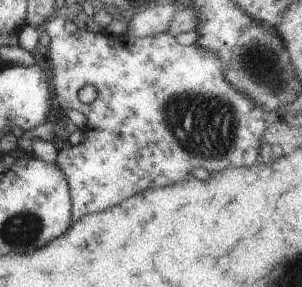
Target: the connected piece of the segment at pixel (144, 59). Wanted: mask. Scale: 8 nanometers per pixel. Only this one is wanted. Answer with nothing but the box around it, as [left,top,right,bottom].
[43,16,270,222]

